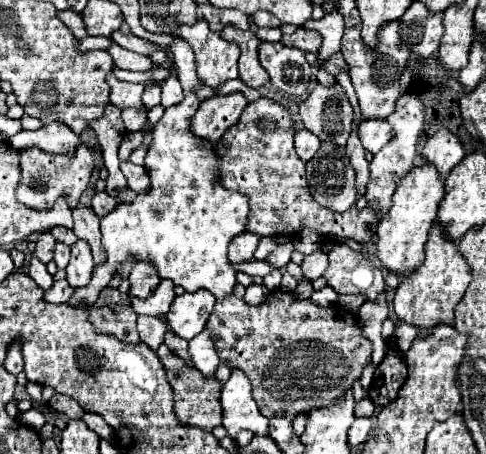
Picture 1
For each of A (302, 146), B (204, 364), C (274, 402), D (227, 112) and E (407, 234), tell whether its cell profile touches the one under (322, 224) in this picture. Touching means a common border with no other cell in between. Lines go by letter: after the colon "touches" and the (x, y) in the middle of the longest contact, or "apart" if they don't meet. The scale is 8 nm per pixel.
A: touches (295, 149)
B: apart
C: apart
D: touches (234, 123)
E: touches (376, 229)

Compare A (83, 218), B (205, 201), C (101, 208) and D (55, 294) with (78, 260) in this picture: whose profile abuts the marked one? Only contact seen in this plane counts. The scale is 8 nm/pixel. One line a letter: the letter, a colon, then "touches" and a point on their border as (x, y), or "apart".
A: touches (89, 247)
B: touches (89, 280)
C: apart
D: touches (69, 283)

